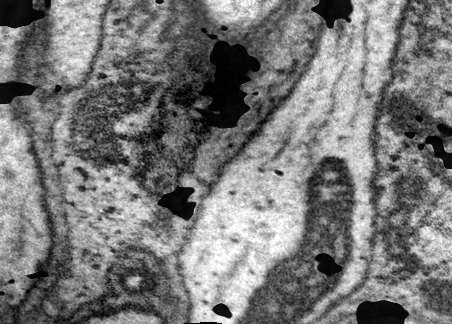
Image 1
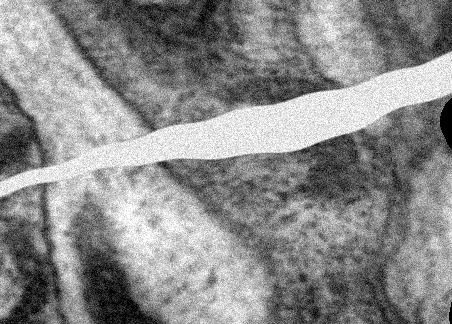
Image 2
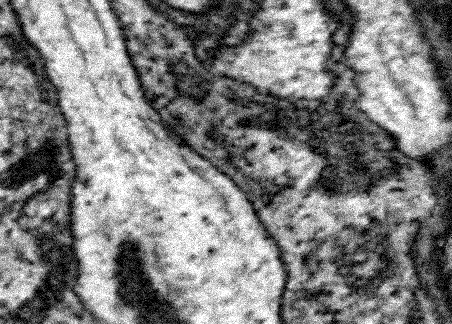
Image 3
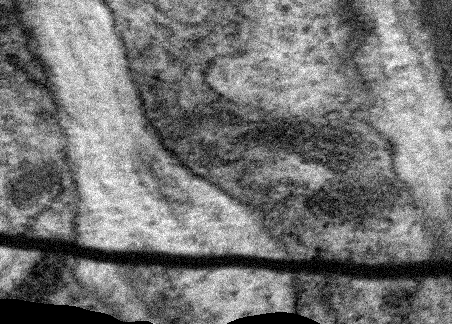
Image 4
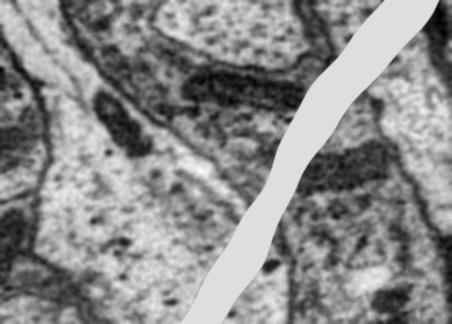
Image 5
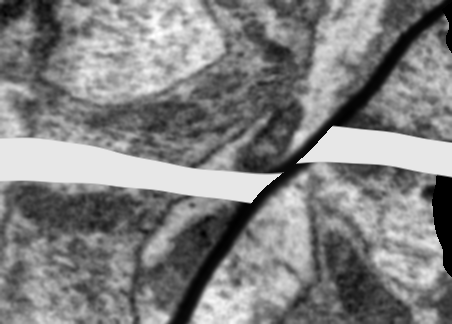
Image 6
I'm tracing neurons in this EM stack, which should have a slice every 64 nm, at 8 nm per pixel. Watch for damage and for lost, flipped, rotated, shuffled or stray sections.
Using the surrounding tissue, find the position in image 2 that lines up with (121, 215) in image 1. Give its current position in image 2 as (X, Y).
(309, 238)

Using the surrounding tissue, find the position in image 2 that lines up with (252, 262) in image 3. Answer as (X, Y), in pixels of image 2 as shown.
(241, 265)

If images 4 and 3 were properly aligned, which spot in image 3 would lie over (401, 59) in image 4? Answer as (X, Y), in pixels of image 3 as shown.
(400, 47)

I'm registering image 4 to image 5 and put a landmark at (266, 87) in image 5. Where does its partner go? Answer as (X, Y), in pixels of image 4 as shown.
(316, 141)

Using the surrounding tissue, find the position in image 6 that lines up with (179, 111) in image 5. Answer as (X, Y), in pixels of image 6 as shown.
(209, 129)

